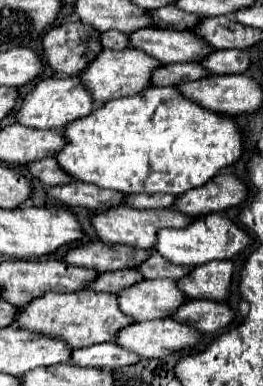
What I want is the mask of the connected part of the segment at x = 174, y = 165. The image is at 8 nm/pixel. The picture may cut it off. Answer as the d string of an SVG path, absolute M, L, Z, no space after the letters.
M152 86L136 96L110 100L102 108L96 108L90 116L70 122L64 134L68 144L58 154L60 166L76 180L124 194L184 194L192 188L204 186L222 168L238 162L244 152L244 134L234 118L198 106L176 86Z

